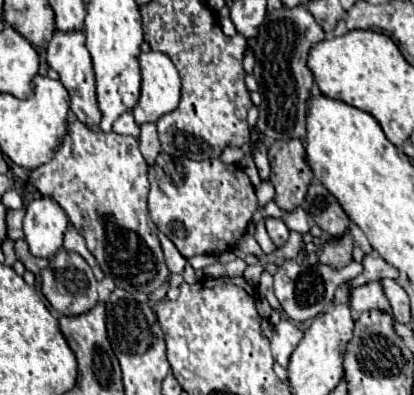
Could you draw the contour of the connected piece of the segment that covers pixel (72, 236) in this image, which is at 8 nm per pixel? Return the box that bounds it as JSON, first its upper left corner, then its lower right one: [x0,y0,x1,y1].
[64,225,96,265]

